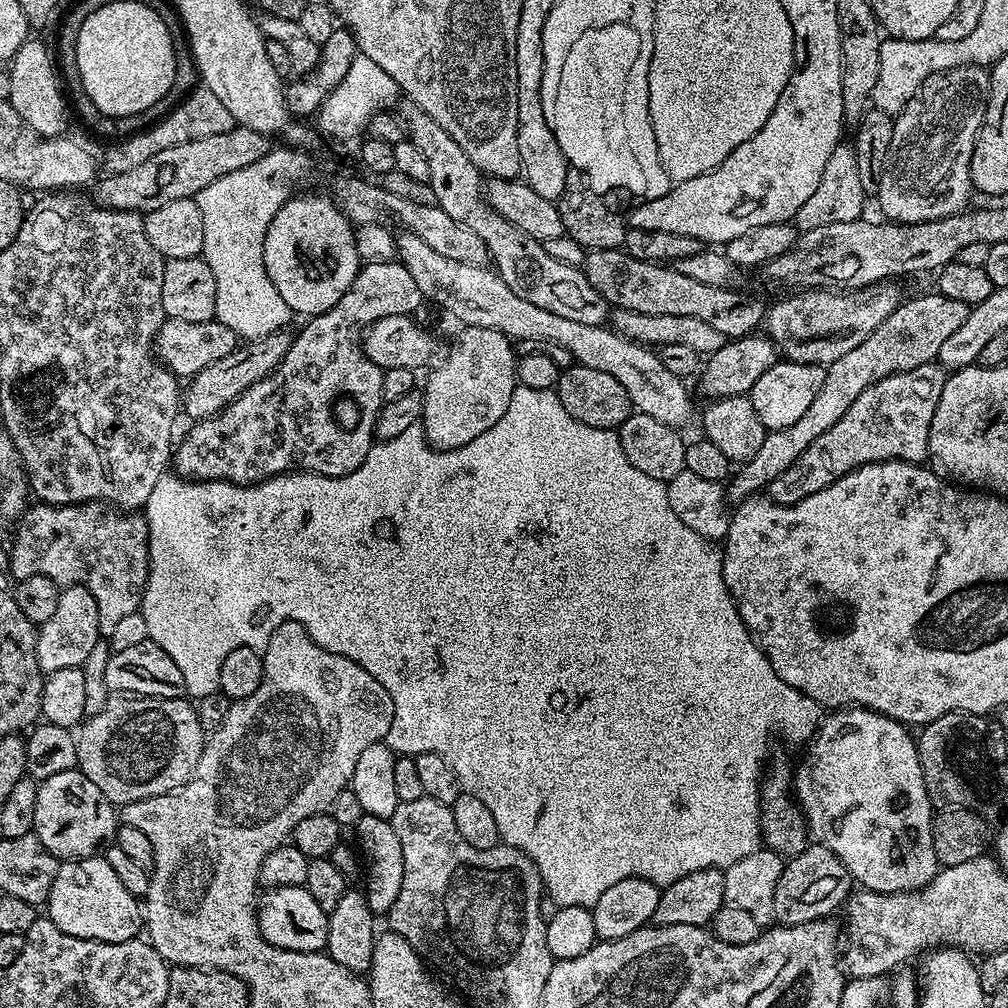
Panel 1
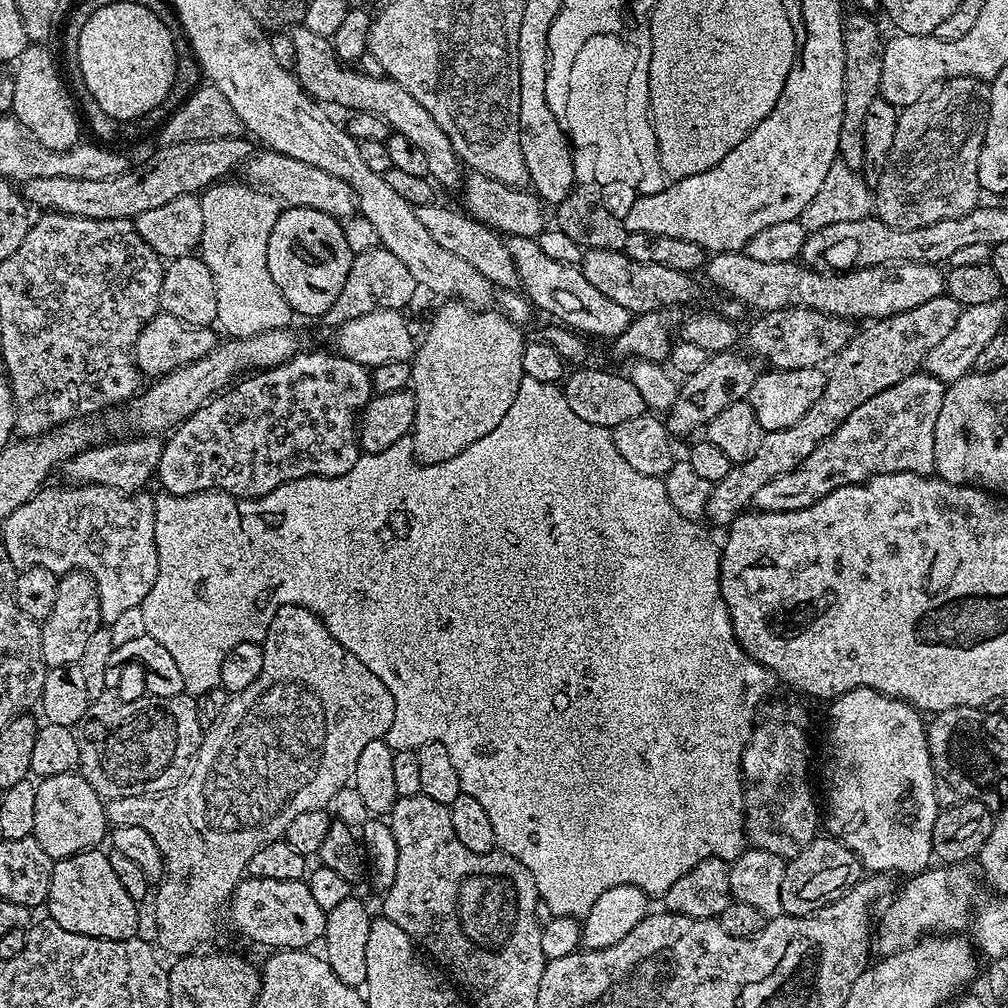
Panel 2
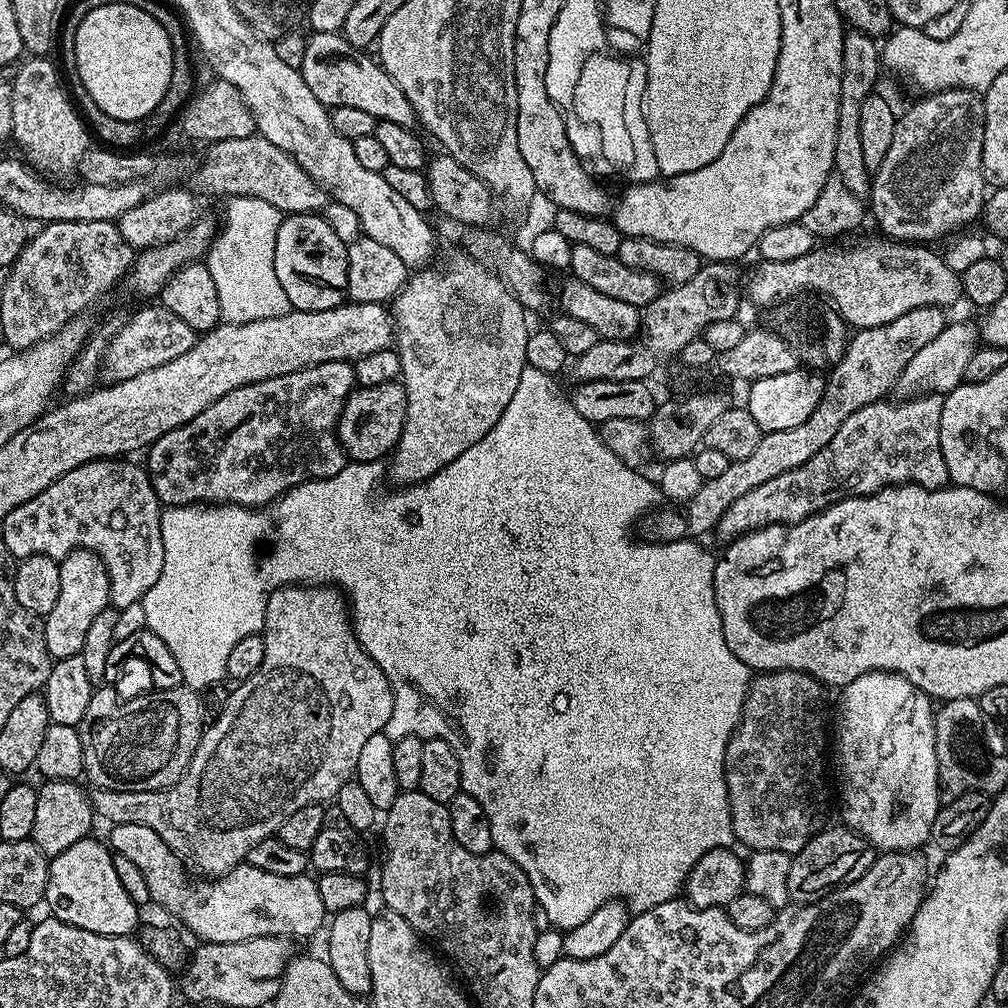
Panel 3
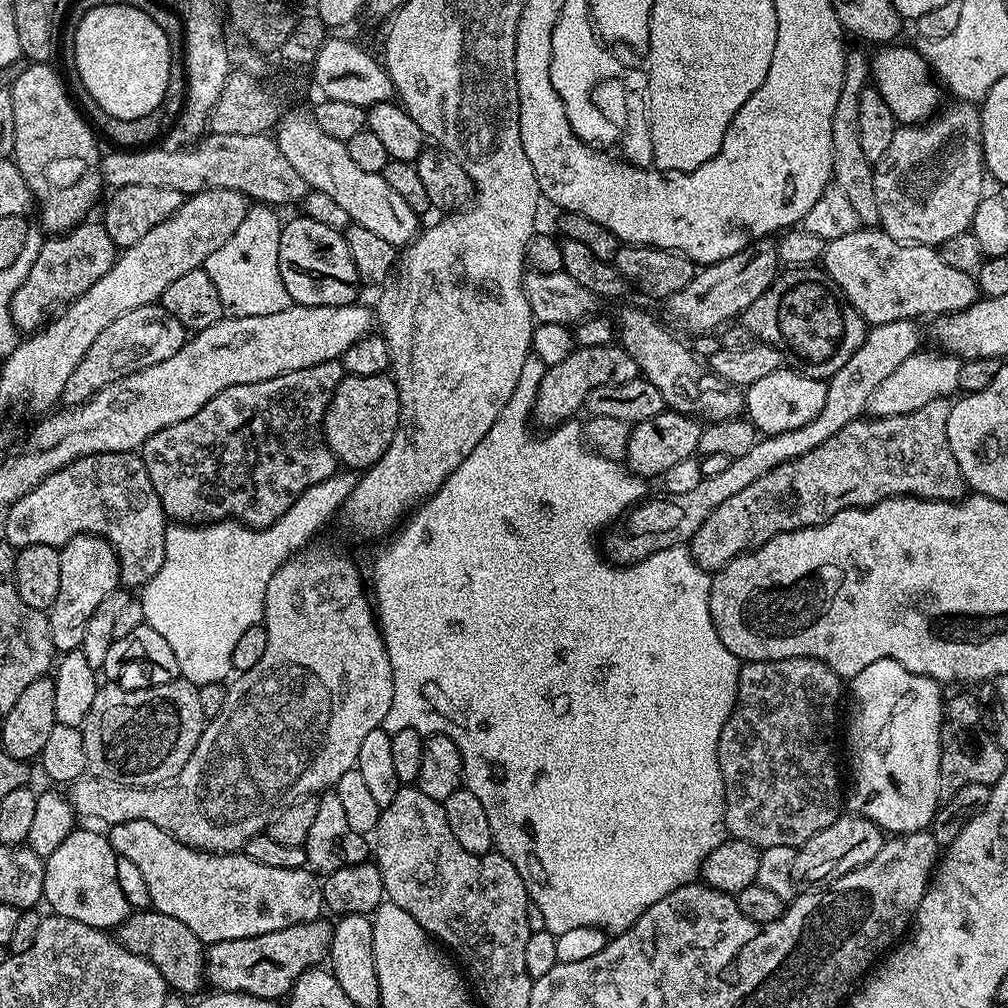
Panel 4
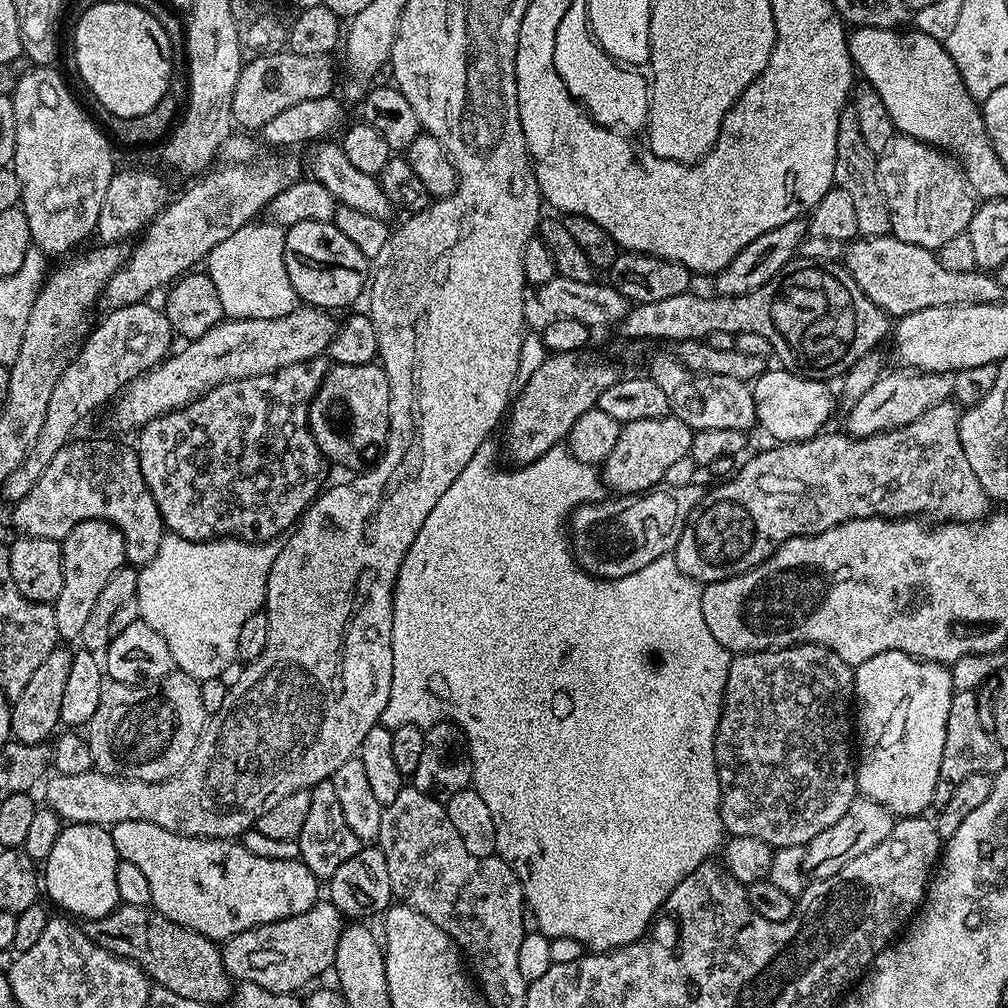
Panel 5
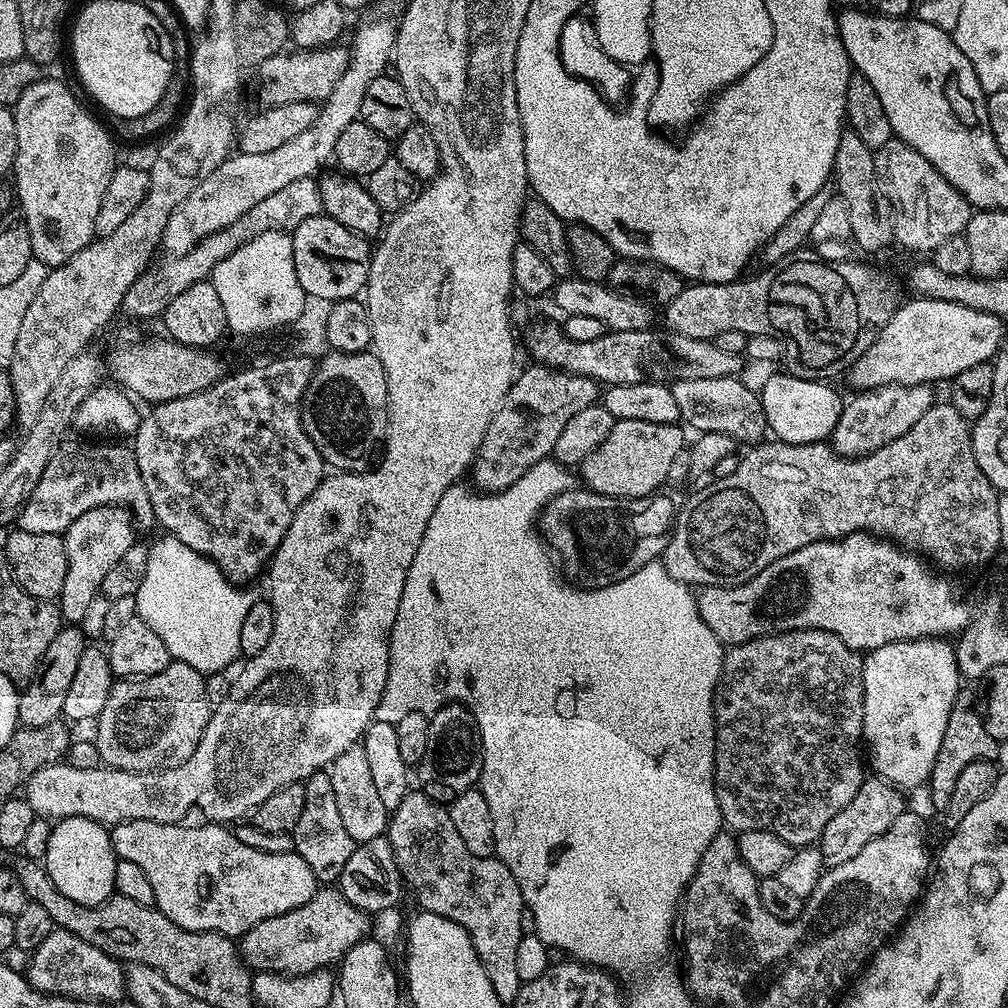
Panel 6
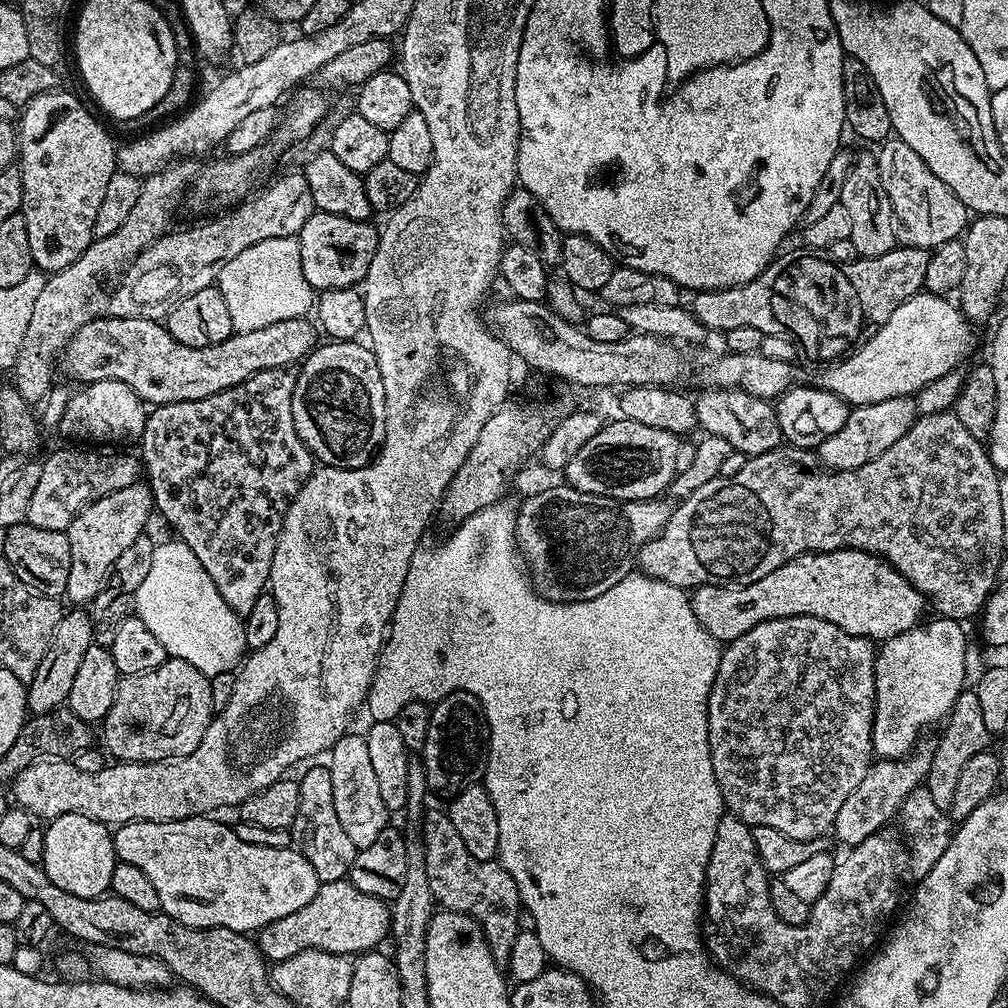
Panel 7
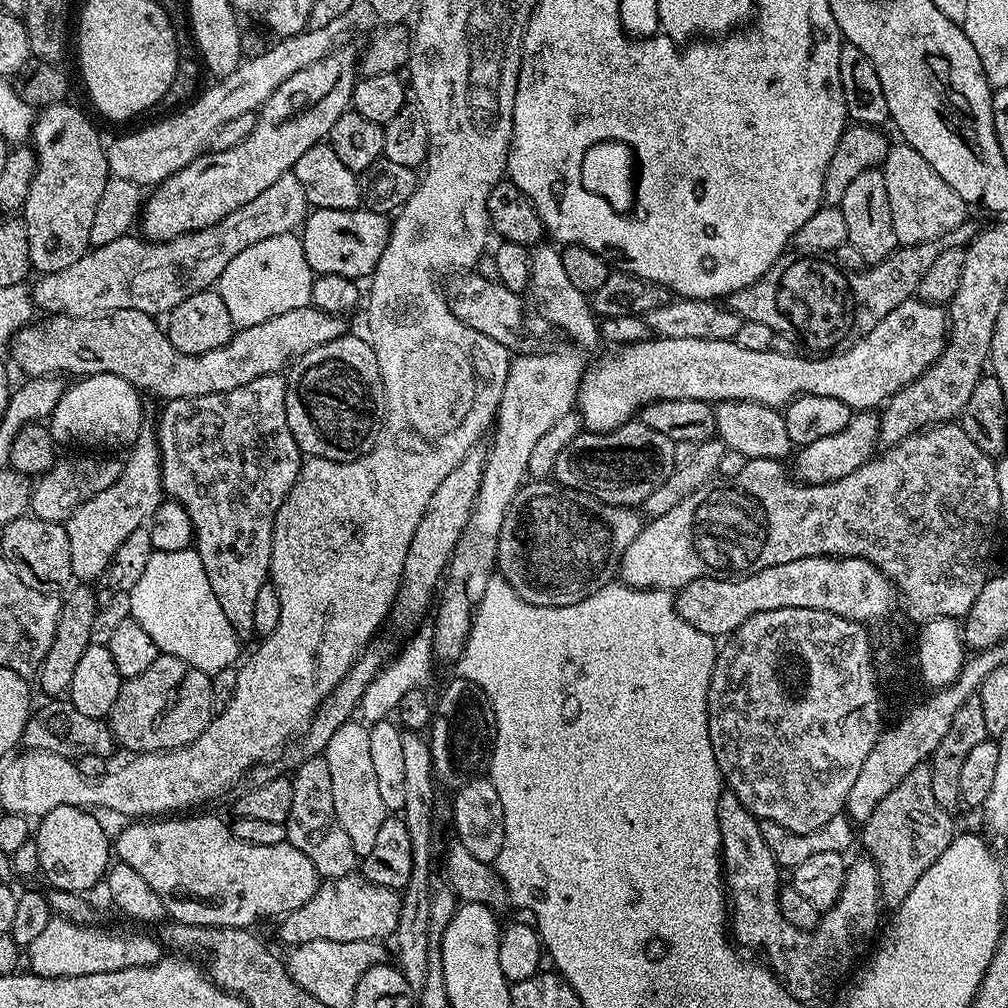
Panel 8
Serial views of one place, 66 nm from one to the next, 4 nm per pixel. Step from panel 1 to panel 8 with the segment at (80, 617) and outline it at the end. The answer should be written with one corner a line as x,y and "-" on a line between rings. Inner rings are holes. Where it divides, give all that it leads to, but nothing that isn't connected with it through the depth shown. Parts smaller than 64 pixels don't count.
141,427
138,438
130,445
128,460
123,461
122,474
114,486
106,486
102,494
94,494
66,521
70,538
70,566
77,581
92,582
105,575
108,563
114,558
118,546
134,534
134,530
145,527
153,519
159,506
166,500
160,465
160,443
151,427

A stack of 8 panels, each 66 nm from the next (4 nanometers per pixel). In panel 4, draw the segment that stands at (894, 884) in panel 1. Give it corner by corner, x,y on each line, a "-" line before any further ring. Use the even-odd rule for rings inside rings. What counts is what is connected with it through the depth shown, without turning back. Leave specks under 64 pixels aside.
893,660
870,662
866,670
851,677
852,684
852,717
848,720
848,764
852,767
852,804
857,813
865,820
874,822
885,834
903,834
906,832
923,832
936,818
936,810
941,803
940,795
940,727
944,725
946,696
943,696
941,685
929,676
914,674

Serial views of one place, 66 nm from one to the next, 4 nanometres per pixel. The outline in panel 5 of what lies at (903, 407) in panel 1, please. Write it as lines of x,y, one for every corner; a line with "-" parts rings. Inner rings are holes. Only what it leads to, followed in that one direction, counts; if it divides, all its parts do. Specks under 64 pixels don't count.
955,403
939,404
926,410
922,418
914,418
901,428
895,428
889,432
879,432
873,436
849,436
843,431
831,432
825,430
819,436
811,436
808,440
797,440
795,442
780,442
776,448
768,448
765,452
760,452
757,456
752,456
744,465
737,467
733,475
727,477
717,486
713,492
710,490
703,493
703,500
698,506
693,507
693,512
685,519
682,538
678,538
674,549
674,559
678,570
686,574
693,582
701,585
713,584
719,580
725,580
731,576
737,576
743,572
749,572
751,568
758,567
762,562
773,559
778,550
783,549
787,540
798,538
799,536
817,536
834,526
838,526
847,520
865,520
882,516
885,518
925,518
929,516
932,522
951,522
953,524
975,524
977,520
983,520
989,515
990,498
986,490
982,490
982,482
978,482
974,470
970,467
970,461
966,458
966,450
962,450
960,441
960,417
961,409

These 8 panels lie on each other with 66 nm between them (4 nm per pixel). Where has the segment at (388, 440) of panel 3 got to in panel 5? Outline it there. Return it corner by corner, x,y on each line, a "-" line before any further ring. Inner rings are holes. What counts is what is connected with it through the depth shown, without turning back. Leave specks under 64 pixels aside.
379,363
362,366
332,364
308,407
308,425
325,461
332,463
333,460
344,468
364,470
375,465
384,451
389,414
390,382

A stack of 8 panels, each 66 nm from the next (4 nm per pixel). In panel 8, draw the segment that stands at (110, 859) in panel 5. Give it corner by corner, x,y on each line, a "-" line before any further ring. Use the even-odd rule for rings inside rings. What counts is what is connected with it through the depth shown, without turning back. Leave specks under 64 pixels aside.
54,806
39,817
34,828
38,862
42,876
58,892
91,893
92,880
103,881
110,867
110,836
104,833
100,820
87,808

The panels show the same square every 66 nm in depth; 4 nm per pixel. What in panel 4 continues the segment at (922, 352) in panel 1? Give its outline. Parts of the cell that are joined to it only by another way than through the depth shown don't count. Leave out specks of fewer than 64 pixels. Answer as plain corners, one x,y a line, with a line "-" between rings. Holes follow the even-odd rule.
895,320
869,327
868,337
862,342
862,346
858,346
858,350
854,350
852,357
846,361
846,366
842,366
838,374
828,377
826,403
806,426
757,439
756,445
747,454
734,458
723,473
719,473
717,477
704,478
690,492
684,503
676,498
648,498
635,505
623,519
607,529
608,537
602,543
603,555
617,566
627,566
637,564
655,552
691,541
702,522
731,495
746,490
750,482
763,476
769,468
786,460
795,460
796,457
822,446
822,442
834,438
834,434
838,434
842,426
861,419
868,411
870,394
874,394
874,390
882,386
883,380
890,378
890,374
894,374
894,370
898,370
898,366
902,366
902,362
906,362
906,358
910,358
910,354
921,347
920,326
915,320

